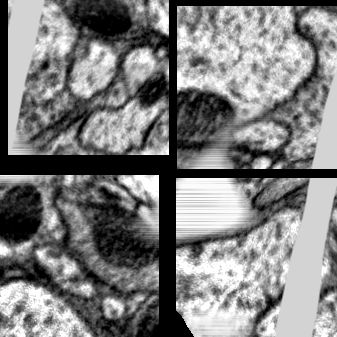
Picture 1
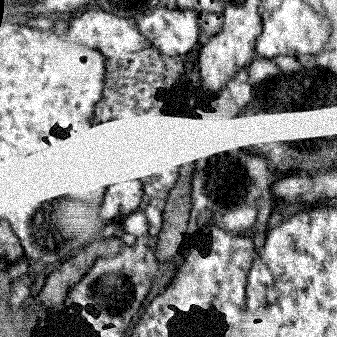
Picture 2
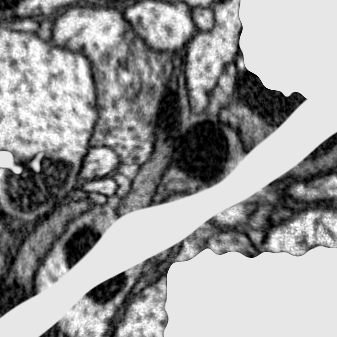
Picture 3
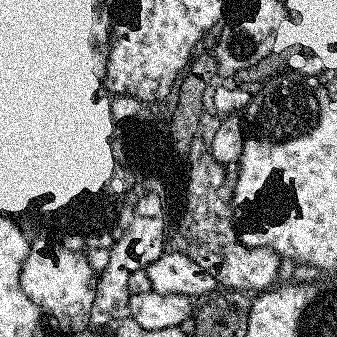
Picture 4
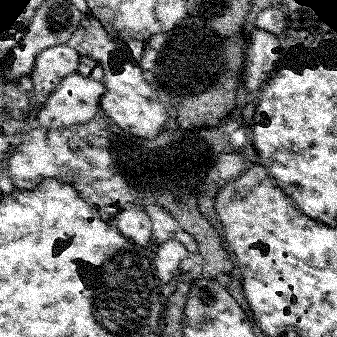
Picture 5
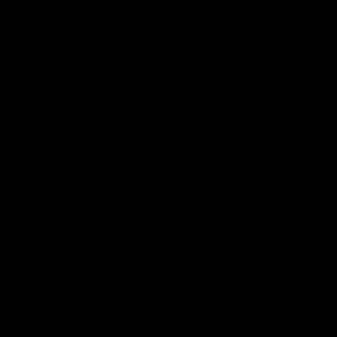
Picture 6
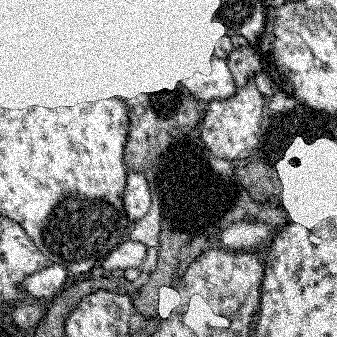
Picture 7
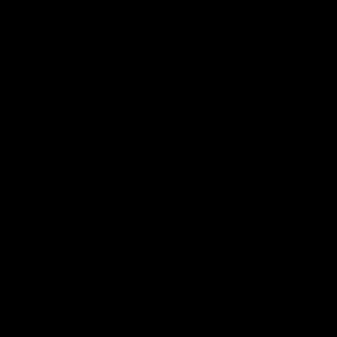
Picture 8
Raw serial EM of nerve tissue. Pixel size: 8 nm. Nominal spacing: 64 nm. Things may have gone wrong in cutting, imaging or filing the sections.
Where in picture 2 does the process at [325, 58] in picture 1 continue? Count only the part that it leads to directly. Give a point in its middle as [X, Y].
[139, 76]

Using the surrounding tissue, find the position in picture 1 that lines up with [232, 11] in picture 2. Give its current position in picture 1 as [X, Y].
[135, 105]

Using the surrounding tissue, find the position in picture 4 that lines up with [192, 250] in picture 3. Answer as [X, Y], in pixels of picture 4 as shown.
[162, 74]

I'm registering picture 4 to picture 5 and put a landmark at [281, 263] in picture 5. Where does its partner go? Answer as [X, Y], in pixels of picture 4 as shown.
[168, 9]

